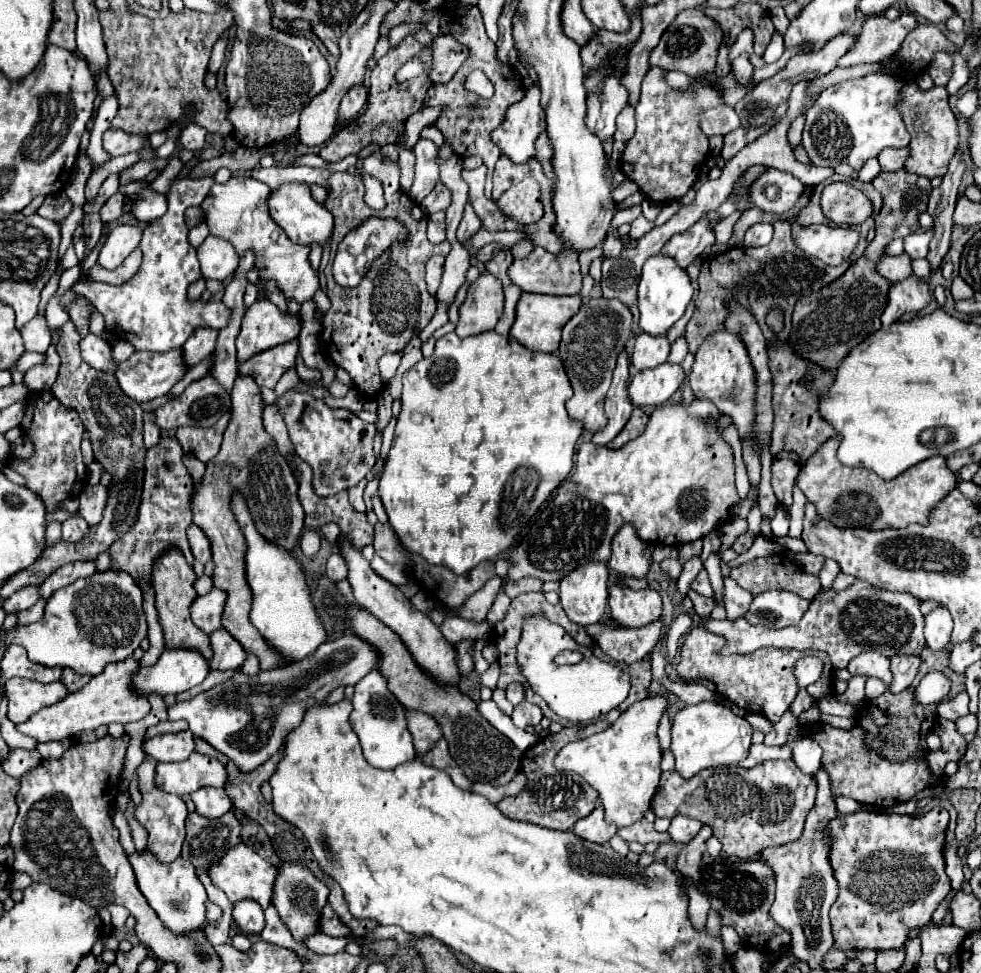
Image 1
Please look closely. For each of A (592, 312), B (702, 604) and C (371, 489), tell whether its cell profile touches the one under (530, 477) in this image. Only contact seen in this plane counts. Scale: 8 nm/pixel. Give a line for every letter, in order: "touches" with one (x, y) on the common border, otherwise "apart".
A: touches (572, 390)
B: apart
C: touches (378, 483)

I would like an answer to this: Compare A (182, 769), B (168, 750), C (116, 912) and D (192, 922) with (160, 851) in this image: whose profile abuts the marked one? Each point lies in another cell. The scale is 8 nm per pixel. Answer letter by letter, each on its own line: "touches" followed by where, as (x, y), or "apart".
A: touches (157, 786)
B: touches (152, 757)
C: apart
D: touches (157, 858)

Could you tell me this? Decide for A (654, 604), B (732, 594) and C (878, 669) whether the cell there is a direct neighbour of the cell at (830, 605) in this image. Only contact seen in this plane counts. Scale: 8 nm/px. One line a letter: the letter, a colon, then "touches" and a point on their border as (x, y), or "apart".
A: apart
B: touches (735, 618)
C: touches (865, 652)

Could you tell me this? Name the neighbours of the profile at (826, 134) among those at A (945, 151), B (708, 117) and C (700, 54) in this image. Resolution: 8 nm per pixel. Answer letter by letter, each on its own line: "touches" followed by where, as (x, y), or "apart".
A: touches (902, 115)
B: apart
C: apart

